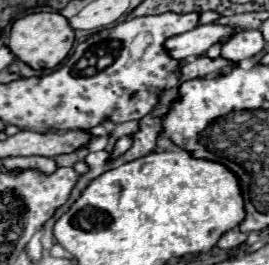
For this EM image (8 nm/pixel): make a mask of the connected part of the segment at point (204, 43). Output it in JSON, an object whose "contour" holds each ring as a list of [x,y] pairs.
{"contour":[[[206,24],[206,26],[196,26],[190,32],[172,36],[164,42],[166,52],[174,58],[174,60],[192,60],[202,56],[212,44],[226,40],[234,34],[232,28],[228,26],[220,26],[220,24]]]}

